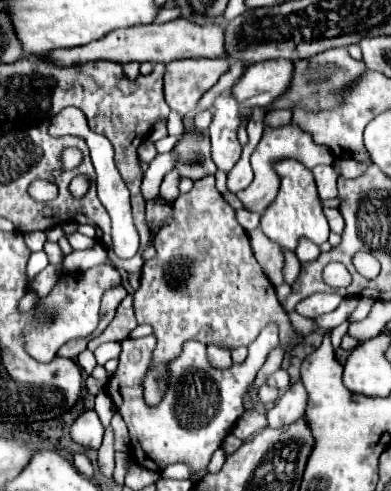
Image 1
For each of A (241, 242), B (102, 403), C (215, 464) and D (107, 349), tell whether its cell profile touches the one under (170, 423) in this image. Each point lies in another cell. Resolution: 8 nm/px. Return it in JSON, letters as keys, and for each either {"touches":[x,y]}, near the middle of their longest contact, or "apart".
{"A":{"touches":[164,368]},"B":{"touches":[111,400]},"C":{"touches":[211,456]},"D":{"touches":[120,349]}}

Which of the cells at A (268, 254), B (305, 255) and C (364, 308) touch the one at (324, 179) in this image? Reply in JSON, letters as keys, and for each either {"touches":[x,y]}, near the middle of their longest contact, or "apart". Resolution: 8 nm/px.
{"A":"apart","B":"apart","C":"apart"}

